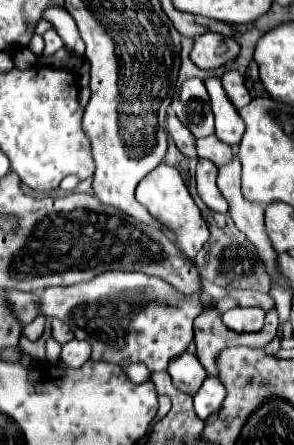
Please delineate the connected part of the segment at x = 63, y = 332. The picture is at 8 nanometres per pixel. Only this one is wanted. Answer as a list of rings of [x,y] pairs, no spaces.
[[[53,318],[53,338],[59,344],[65,344],[65,342],[69,342],[73,338],[73,332],[65,322],[61,322],[59,318]]]

